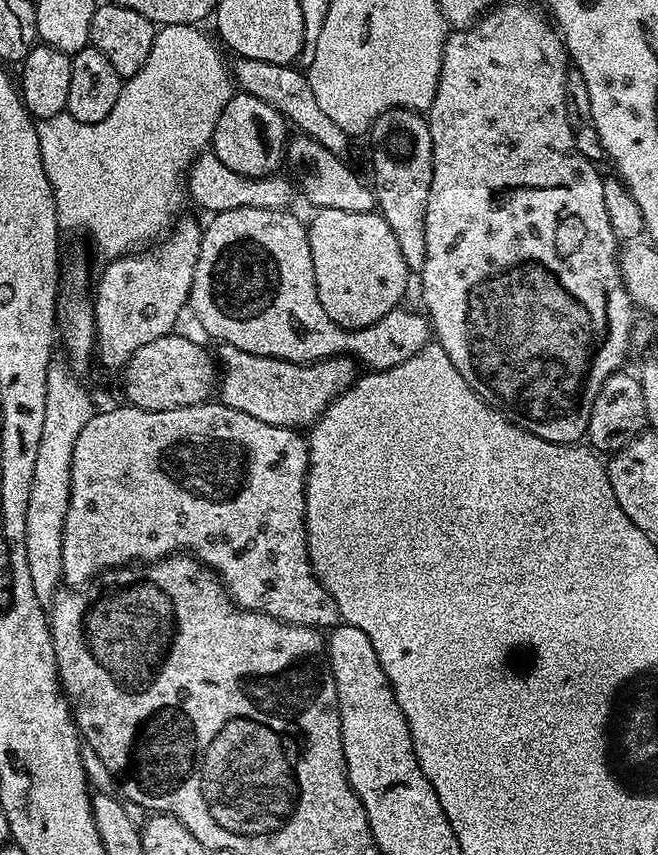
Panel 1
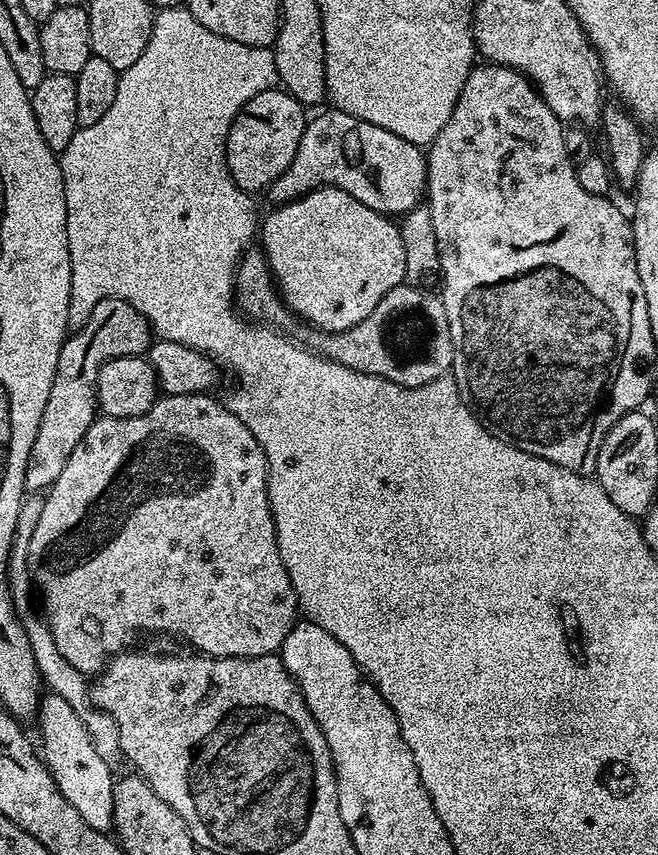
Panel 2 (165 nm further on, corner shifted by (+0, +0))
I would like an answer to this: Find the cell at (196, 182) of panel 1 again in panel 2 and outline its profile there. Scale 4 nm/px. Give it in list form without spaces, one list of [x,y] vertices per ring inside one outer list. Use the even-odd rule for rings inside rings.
[[[327,111],[318,113],[313,120],[311,117],[305,123],[302,142],[298,142],[298,151],[294,153],[294,162],[290,162],[286,171],[267,188],[266,196],[273,200],[273,205],[288,204],[315,188],[337,188],[358,198],[362,206],[370,206],[370,210],[396,218],[425,199],[428,162],[421,145],[406,142],[406,138],[398,138],[398,134],[390,134],[390,130],[374,126],[374,122],[362,122],[362,118],[354,118],[345,112]]]

